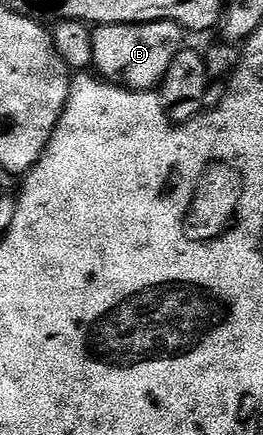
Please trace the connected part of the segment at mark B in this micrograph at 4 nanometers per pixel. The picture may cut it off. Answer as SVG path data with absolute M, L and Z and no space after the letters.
M166 21L138 25L98 25L93 29L93 69L96 76L110 85L133 89L136 93L148 93L160 86L167 69L171 67L171 61L186 44L185 40L185 30Z

